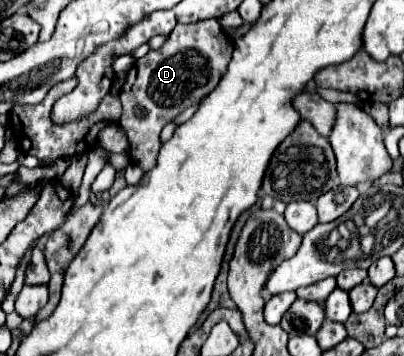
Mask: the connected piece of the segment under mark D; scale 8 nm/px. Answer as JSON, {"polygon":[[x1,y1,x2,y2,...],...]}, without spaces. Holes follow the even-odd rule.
{"polygon":[[200,20,196,24,178,24,164,46,150,50,144,58,136,60,128,72,128,80,122,86,122,118,120,126,124,128,130,140,130,158,144,172,156,164,160,150,160,130,172,122,182,110,192,104,198,104,206,94,216,88,232,56,232,40,226,38,218,20],[142,104,146,114,142,120,134,116,134,106]]}

